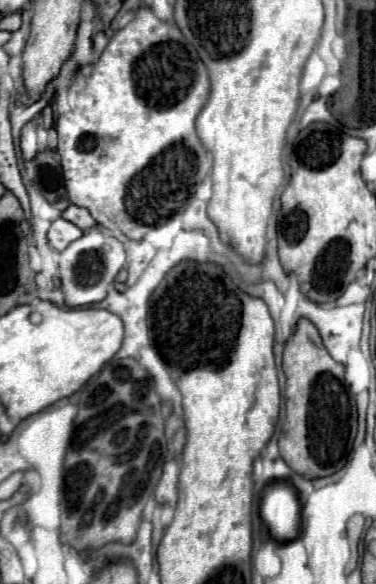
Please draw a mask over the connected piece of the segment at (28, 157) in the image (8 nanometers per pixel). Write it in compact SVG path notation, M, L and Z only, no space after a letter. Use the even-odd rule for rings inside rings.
M28 123L22 129L22 139L20 139L20 147L22 147L22 155L24 161L32 161L38 153L38 143L36 143L36 127L34 123Z

